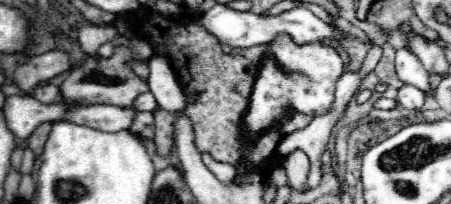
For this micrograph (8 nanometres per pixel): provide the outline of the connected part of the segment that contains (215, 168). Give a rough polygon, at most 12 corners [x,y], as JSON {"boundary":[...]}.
{"boundary":[[203,153],[203,163],[219,181],[231,183],[237,167],[219,163],[209,153]]}

